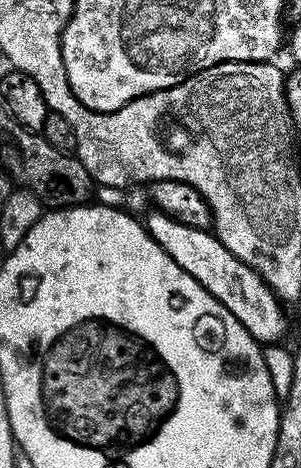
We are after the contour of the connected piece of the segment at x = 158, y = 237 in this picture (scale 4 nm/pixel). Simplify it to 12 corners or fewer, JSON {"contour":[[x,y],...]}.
{"contour":[[150,211],[156,244],[269,346],[282,301],[212,231]]}

